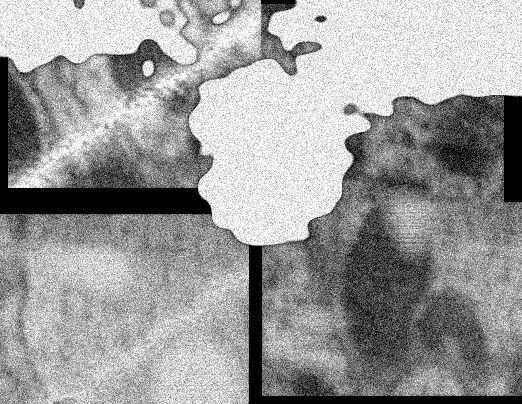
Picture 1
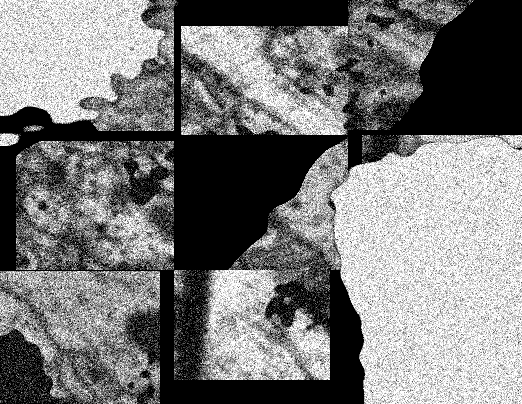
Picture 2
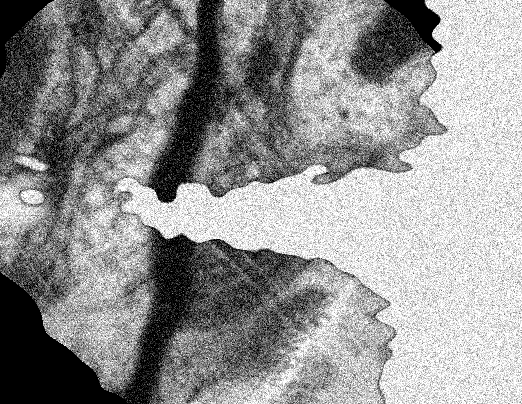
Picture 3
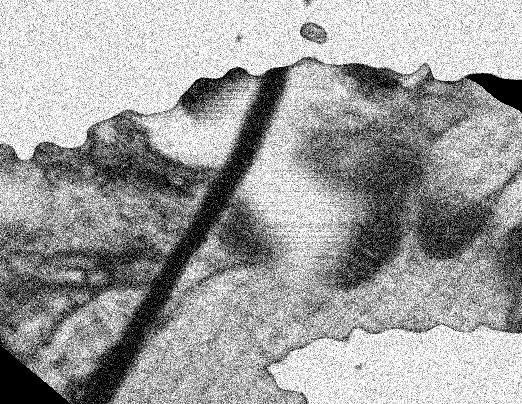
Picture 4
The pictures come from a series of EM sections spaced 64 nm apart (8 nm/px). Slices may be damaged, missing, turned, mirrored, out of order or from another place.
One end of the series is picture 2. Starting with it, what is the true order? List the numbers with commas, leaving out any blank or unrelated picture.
2, 3, 4, 1

